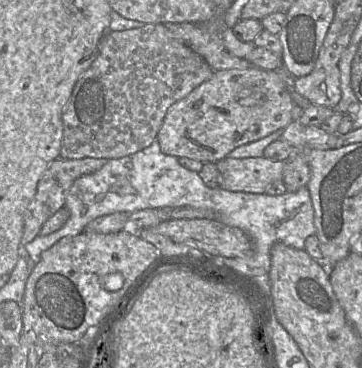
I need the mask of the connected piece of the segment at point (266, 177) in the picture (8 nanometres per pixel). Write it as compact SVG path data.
M226 157L216 163L223 176L221 188L232 192L262 194L277 180L283 180L284 162L265 157Z

